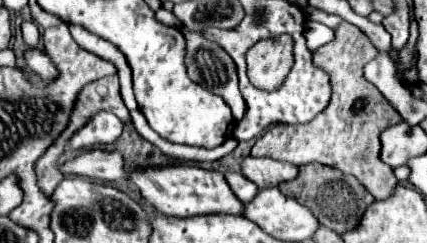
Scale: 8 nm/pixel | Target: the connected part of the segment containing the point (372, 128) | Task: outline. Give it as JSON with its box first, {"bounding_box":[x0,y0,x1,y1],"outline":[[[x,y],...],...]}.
{"bounding_box":[251,23,399,199],"outline":[[[339,23],[335,29],[335,39],[313,51],[313,63],[331,77],[333,95],[329,107],[317,115],[317,119],[299,125],[275,125],[263,137],[259,137],[251,149],[255,157],[271,157],[277,161],[287,161],[295,165],[323,163],[335,167],[343,173],[357,177],[357,181],[375,197],[387,199],[397,179],[393,169],[379,159],[379,133],[399,123],[399,113],[385,101],[381,91],[363,77],[363,67],[375,59],[377,49],[369,43],[369,37],[351,23]]]}

